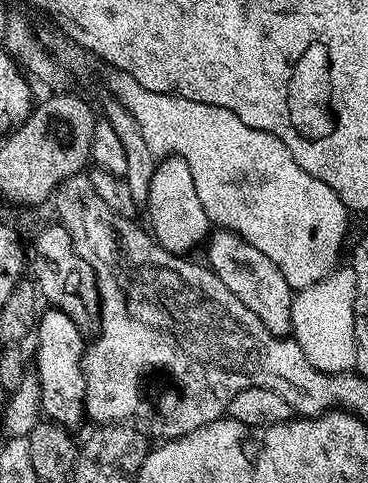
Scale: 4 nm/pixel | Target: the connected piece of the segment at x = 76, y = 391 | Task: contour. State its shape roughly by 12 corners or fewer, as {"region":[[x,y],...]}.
{"region":[[62,309],[37,318],[42,411],[84,421],[84,335]]}

